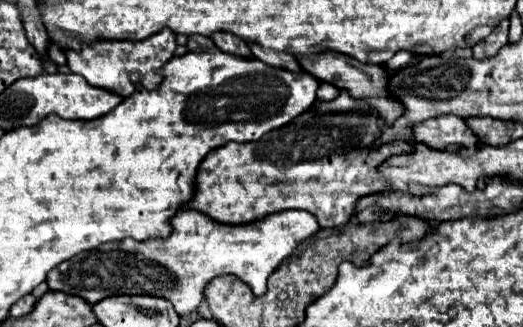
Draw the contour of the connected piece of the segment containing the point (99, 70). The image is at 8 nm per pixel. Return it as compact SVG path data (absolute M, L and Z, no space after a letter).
M161 30L157 34L153 34L153 38L145 38L141 42L93 42L93 46L83 46L79 52L75 50L65 50L67 56L67 64L71 68L71 72L83 76L89 84L97 86L97 88L105 88L111 92L121 94L123 98L127 98L129 94L135 92L135 84L131 82L131 74L141 74L141 84L147 90L153 90L153 86L157 86L157 82L161 82L161 68L165 62L169 62L173 58L173 52L177 48L175 42L175 34L173 30Z

